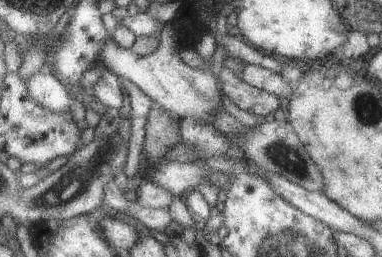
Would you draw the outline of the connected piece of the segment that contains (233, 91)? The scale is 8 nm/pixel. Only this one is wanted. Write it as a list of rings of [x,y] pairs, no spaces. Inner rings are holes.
[[[226,66],[219,72],[219,81],[221,91],[240,109],[260,118],[265,115],[268,117],[270,113],[275,114],[280,109],[280,99],[276,94],[246,83]]]

